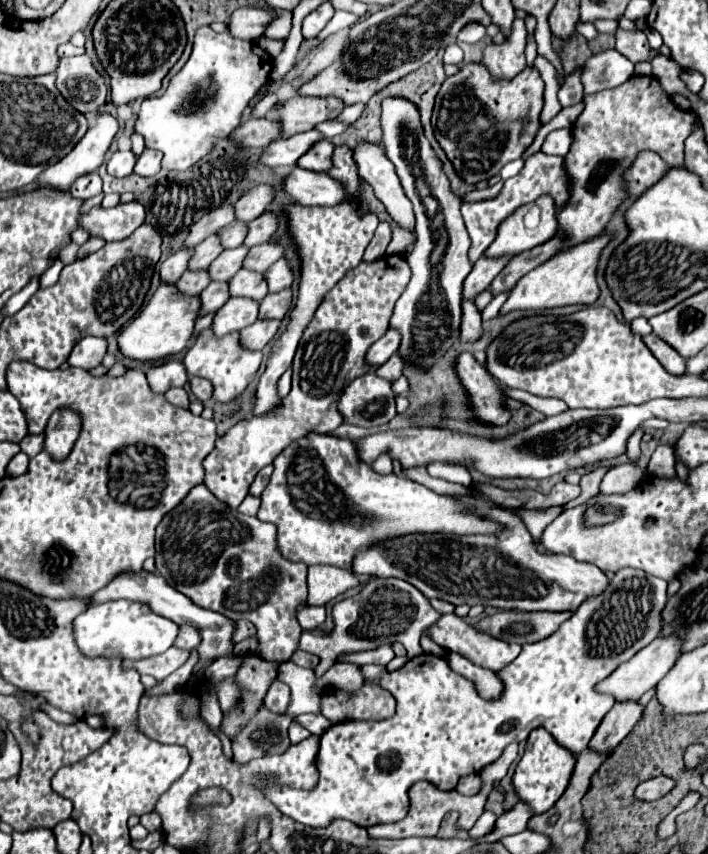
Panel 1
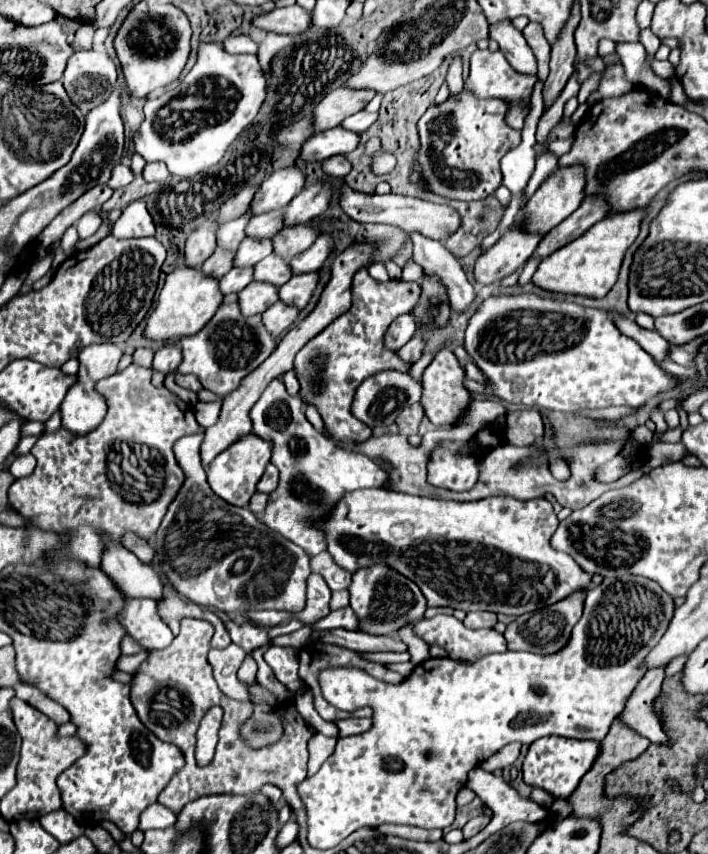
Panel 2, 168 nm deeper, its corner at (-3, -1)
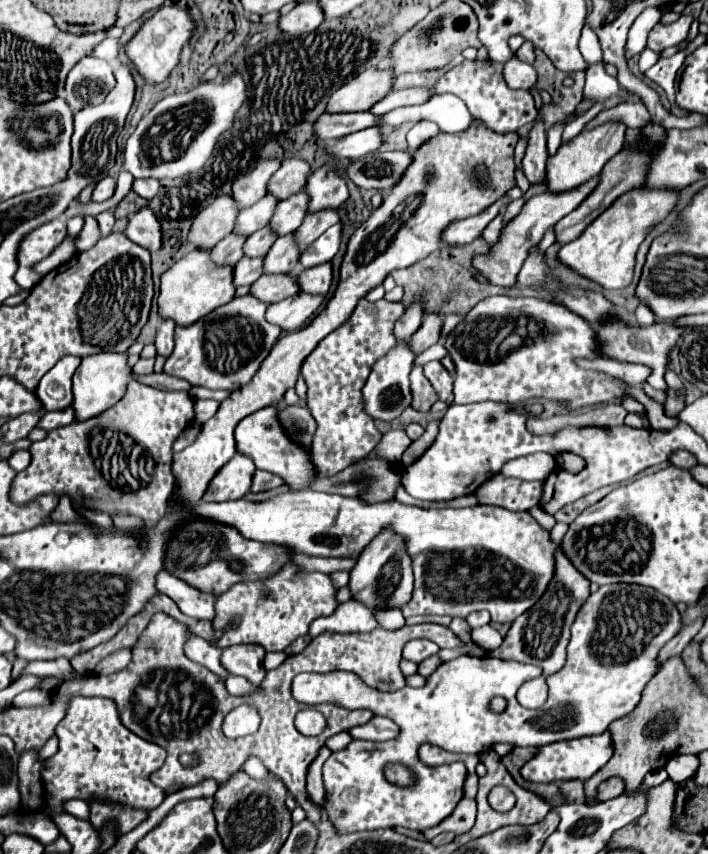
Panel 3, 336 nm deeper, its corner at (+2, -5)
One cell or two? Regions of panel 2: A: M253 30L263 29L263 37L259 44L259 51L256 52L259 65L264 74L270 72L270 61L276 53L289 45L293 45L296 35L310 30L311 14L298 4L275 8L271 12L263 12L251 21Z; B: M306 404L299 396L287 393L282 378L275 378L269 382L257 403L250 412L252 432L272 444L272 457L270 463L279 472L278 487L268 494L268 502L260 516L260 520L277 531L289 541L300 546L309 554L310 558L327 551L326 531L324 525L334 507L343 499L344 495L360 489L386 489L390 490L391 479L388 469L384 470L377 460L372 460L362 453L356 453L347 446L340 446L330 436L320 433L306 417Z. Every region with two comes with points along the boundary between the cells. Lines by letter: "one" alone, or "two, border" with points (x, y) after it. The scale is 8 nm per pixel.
A: two, border (264, 34), (271, 30), (276, 33), (292, 33), (295, 35)
B: one

